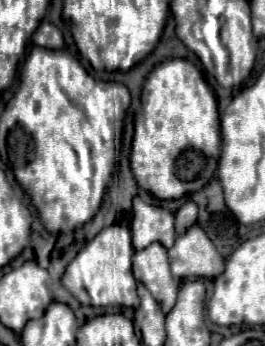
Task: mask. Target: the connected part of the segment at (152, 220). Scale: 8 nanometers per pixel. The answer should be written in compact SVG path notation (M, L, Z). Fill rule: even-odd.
M136 196L132 218L132 246L136 250L142 250L152 242L160 242L164 248L172 248L174 240L174 214L160 206L150 206Z

